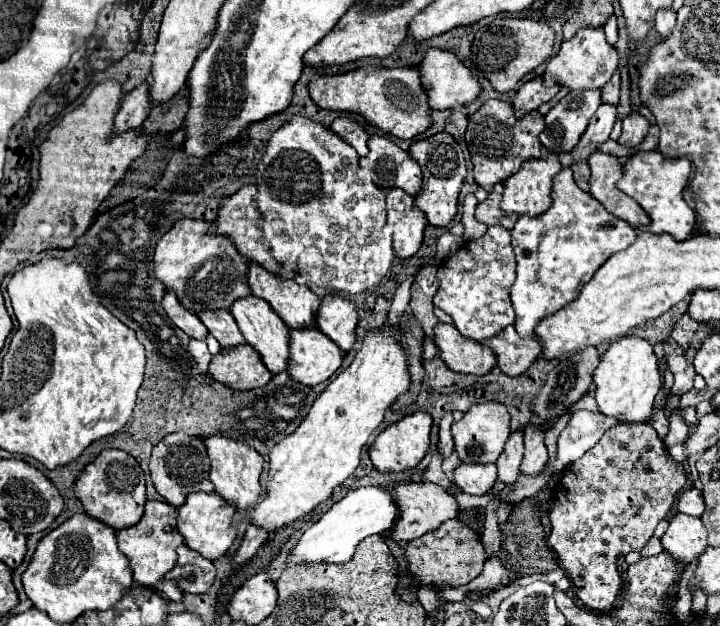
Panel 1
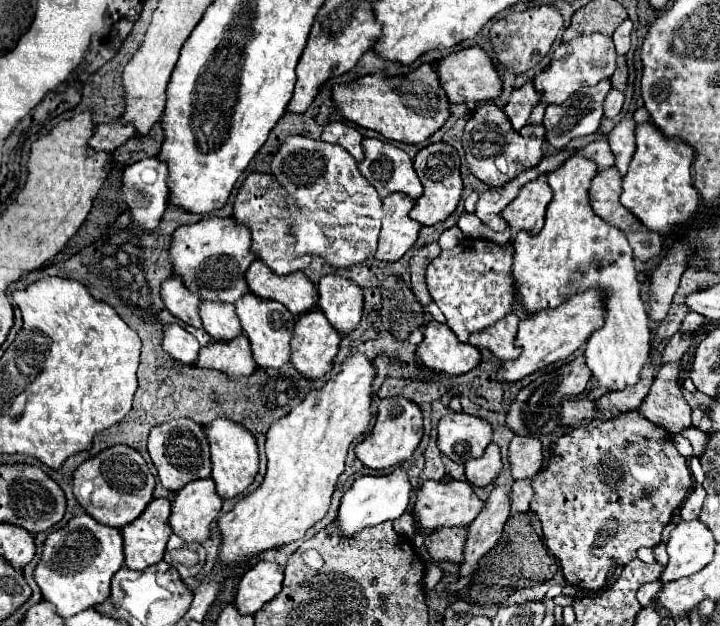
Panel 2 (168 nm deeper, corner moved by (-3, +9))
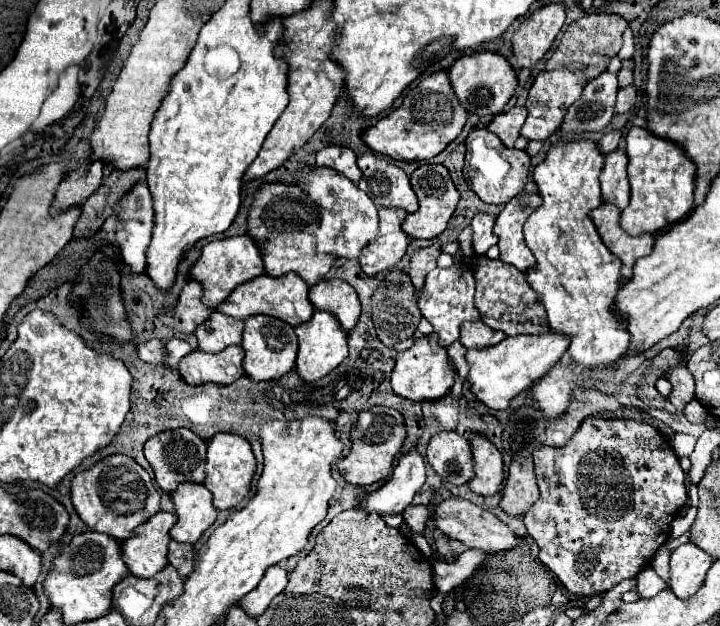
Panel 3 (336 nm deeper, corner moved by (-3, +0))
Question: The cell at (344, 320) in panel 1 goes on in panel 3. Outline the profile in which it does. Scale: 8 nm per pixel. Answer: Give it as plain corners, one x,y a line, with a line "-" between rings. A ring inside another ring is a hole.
319,280
309,290
309,298
317,310
333,312
341,328
349,332
359,322
361,304
353,286
345,280

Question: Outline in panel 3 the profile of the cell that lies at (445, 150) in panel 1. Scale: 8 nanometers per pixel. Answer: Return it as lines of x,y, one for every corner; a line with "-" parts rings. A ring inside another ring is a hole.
421,164
411,174
411,186
419,198
419,210
409,214
403,220
403,226
401,226
403,232
409,234
411,238
423,238
423,240
439,236
447,228
447,224
457,208
457,202
459,202
459,192
451,180
449,170
443,164

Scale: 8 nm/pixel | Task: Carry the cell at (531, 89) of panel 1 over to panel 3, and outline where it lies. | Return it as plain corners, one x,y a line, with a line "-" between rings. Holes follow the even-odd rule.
515,106
515,108
511,108
503,114
497,114
487,128
493,130
503,140
503,144
507,148
513,148
515,140
519,138
519,132
521,132
521,126
523,126
525,118
527,118
527,108

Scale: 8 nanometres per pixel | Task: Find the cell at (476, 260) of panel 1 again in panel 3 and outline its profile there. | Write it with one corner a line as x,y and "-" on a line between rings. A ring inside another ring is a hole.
453,264
449,268
435,268
427,274
423,292
419,296
419,310
421,314
433,324
433,330
439,334
443,346
451,346
459,340
461,326
465,322
481,320
481,312
473,304
475,294
475,270
471,266

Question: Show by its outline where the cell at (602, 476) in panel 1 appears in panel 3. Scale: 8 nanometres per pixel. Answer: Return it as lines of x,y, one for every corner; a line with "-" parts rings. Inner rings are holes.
587,418
569,444
561,448
539,446
533,452
533,460
541,496
523,514
523,520
529,536
539,544
539,560
575,596
607,592
621,580
635,578
667,542
671,522
687,504
685,472
671,442
645,422

